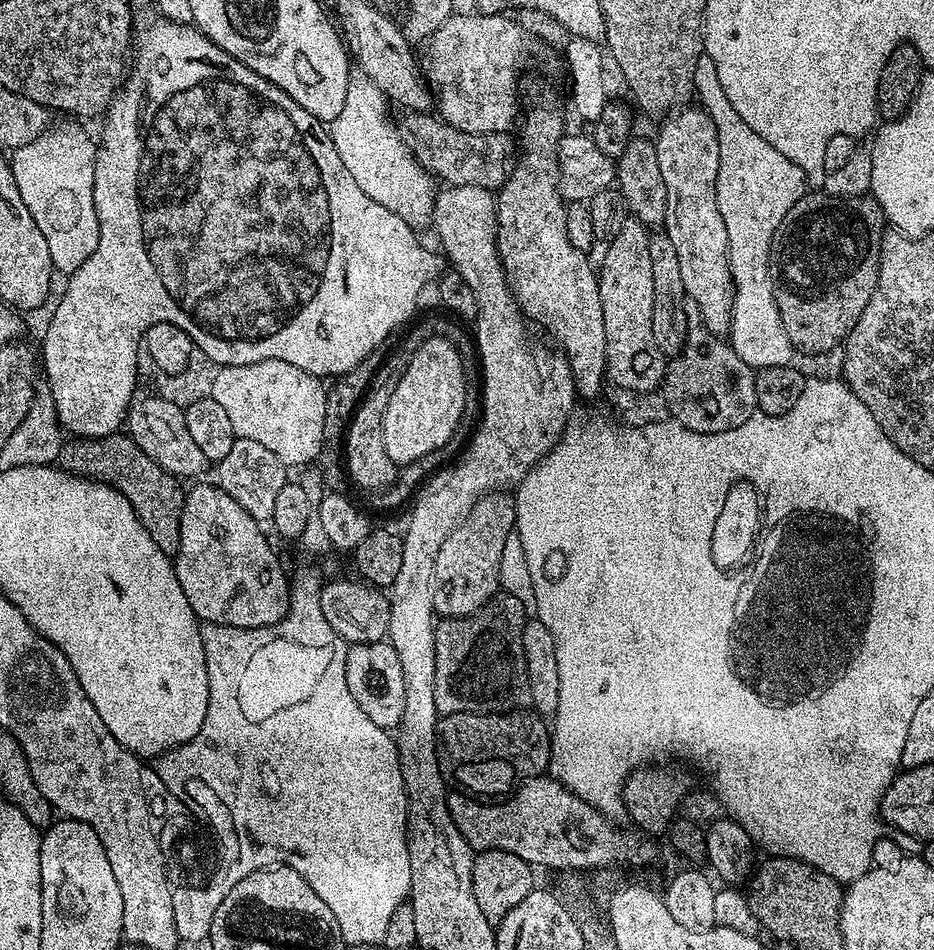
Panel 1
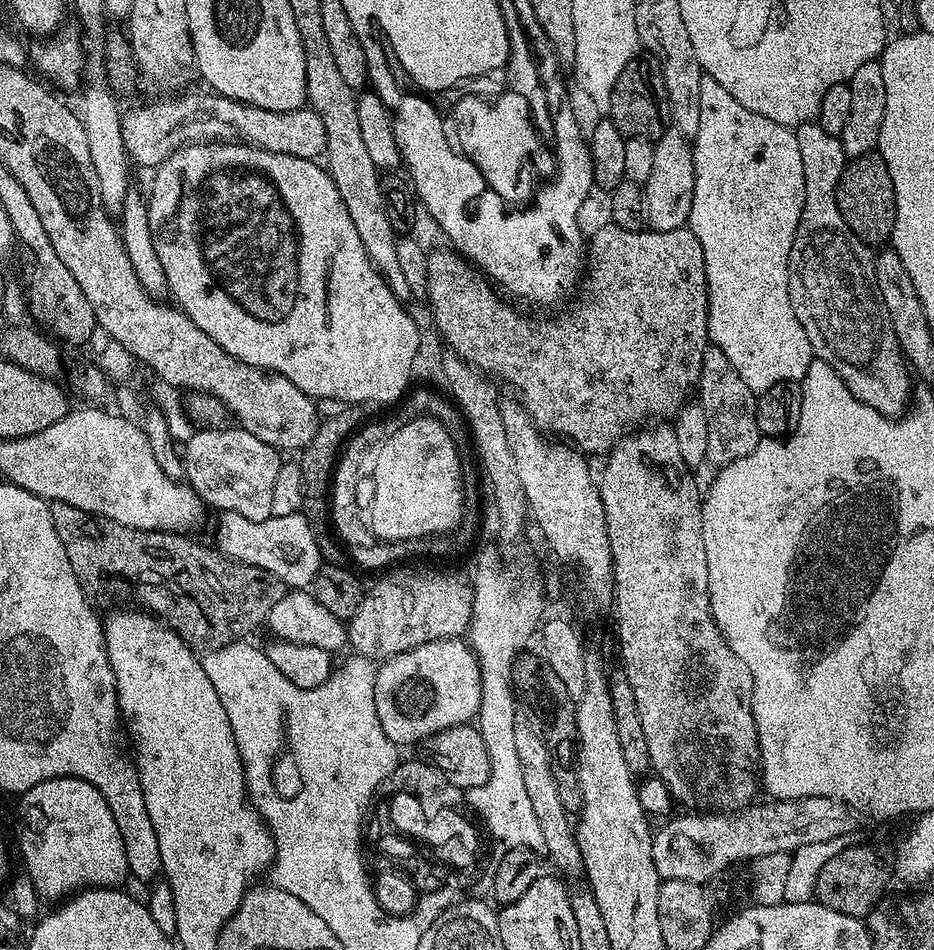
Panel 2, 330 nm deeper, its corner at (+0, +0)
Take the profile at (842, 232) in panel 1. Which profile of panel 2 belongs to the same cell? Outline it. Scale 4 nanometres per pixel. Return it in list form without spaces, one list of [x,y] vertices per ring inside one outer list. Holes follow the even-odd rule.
[[[869,154],[849,159],[842,170],[836,197],[838,210],[842,210],[842,218],[846,218],[846,226],[850,226],[850,230],[854,230],[854,234],[865,244],[884,246],[891,241],[896,221],[894,182],[890,178],[886,162],[880,155]]]

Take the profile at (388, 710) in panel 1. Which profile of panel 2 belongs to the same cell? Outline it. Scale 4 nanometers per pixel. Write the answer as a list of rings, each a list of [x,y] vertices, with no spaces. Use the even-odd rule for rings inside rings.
[[[460,638],[435,640],[426,642],[422,646],[414,646],[410,650],[391,656],[376,669],[374,706],[378,714],[378,722],[382,722],[382,730],[386,738],[390,738],[397,746],[416,743],[419,745],[428,737],[450,726],[475,721],[480,714],[481,702],[480,663],[472,653],[471,644]]]

